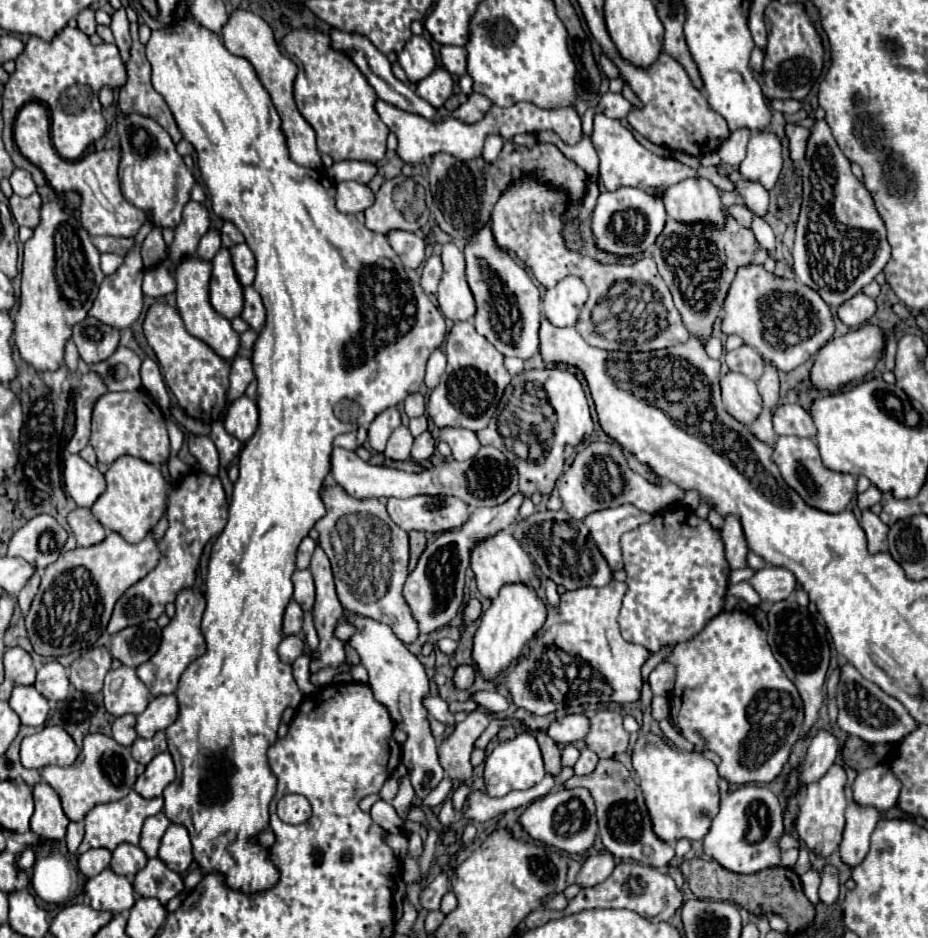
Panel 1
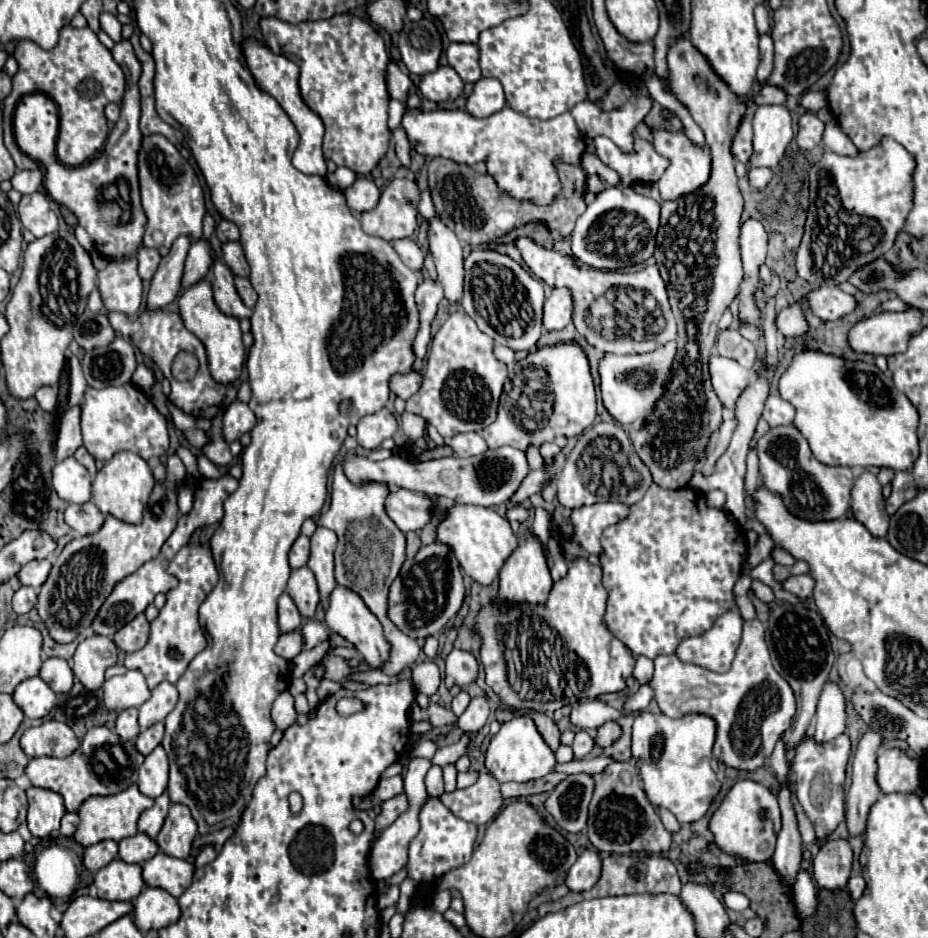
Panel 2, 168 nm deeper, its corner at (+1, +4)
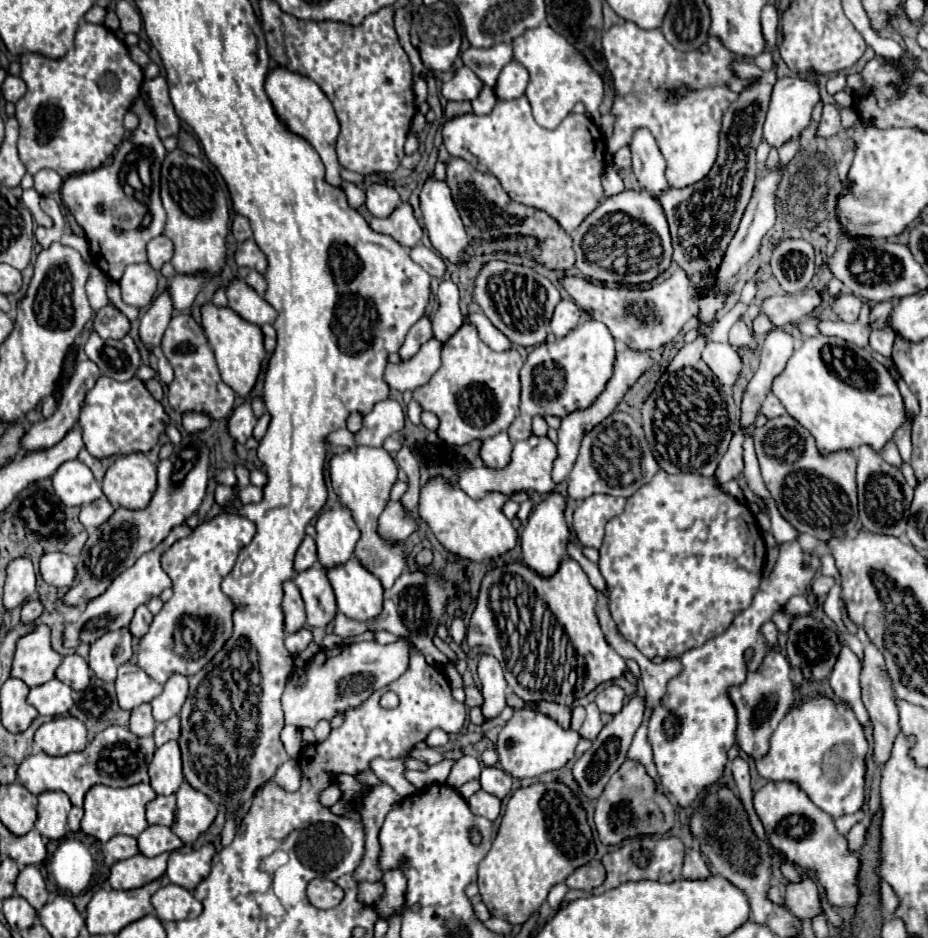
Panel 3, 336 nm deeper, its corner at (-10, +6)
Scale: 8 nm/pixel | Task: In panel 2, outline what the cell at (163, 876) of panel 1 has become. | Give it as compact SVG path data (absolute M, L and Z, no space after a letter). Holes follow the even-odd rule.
M163 852L155 854L143 864L143 878L147 886L157 886L179 898L193 880L195 864L189 860L173 858Z

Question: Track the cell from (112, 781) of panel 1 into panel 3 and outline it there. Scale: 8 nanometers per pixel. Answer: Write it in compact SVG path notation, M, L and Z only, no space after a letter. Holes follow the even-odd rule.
M108 726L106 730L98 732L82 752L72 752L58 758L48 756L44 752L28 756L18 768L18 780L32 794L62 790L70 796L74 806L82 806L86 792L96 784L104 784L112 788L128 788L140 782L148 782L148 766L152 762L154 750L156 748L152 736L140 738L124 726Z

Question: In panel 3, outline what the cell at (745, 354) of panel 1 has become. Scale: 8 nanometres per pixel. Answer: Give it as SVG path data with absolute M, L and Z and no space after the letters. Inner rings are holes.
M736 322L730 330L730 344L734 348L746 348L752 354L758 350L758 340L754 336L754 332L744 324L744 322Z

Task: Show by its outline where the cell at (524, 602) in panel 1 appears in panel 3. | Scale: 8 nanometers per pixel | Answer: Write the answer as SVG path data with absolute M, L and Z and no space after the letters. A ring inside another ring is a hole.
M556 492L548 494L546 500L542 500L532 510L532 514L528 518L528 524L526 524L526 528L522 532L522 538L520 538L522 562L542 578L550 578L552 574L556 574L558 568L560 568L560 562L566 556L566 544L568 544L570 530L568 530L568 524L564 520L564 504L566 502L560 494L556 494Z

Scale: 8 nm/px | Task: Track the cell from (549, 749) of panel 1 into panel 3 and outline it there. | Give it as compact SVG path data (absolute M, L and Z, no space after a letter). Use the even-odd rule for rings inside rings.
M540 702L538 710L544 712L546 716L552 716L552 720L556 720L562 728L570 728L570 710L566 706L552 704L552 702Z

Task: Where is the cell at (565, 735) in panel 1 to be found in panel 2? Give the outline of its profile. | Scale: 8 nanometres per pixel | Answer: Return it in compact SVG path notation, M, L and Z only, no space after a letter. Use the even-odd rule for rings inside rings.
M582 698L571 710L571 722L583 730L599 728L601 724L605 724L609 720L617 722L621 716L623 716L622 711L615 710L598 699Z

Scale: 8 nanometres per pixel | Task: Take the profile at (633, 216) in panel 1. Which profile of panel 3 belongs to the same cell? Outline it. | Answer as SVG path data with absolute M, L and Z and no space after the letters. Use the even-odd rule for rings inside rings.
M624 190L604 198L574 232L574 252L578 270L590 280L624 286L654 280L672 262L672 242L662 204L644 190Z

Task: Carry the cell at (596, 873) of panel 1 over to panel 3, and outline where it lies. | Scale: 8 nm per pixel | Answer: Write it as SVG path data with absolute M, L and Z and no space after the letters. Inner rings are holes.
M592 860L584 866L580 866L578 870L574 870L574 874L570 874L566 878L566 884L568 888L578 888L578 890L584 890L584 892L592 892L594 888L598 888L602 882L604 882L604 866L600 860Z

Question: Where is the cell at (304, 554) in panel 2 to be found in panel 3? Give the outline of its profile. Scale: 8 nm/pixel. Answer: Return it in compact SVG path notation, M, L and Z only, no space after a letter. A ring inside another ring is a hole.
M306 536L296 552L296 560L294 560L294 568L296 572L302 572L306 568L310 568L314 562L318 560L318 554L316 554L316 542L312 536Z

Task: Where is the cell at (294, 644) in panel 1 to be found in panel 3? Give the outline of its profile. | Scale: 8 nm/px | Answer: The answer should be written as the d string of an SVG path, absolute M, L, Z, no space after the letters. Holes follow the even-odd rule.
M302 628L302 630L286 636L286 648L292 656L298 656L302 650L306 650L310 642L312 642L312 632L308 628Z

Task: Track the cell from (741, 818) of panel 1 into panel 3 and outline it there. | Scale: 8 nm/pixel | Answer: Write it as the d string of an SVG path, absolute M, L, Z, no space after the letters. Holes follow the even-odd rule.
M768 782L754 792L754 810L760 816L772 846L782 850L788 860L794 860L804 870L816 872L818 884L826 890L826 898L832 906L856 906L858 860L848 852L846 838L836 832L834 822L826 812L814 806L812 800L792 782Z

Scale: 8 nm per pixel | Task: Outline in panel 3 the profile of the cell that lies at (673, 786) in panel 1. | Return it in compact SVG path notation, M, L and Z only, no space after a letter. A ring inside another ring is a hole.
M796 540L778 546L780 554L768 578L760 582L752 604L740 612L730 628L710 638L706 644L692 648L680 656L682 674L668 684L668 694L660 708L652 710L648 722L648 744L654 750L654 762L664 788L674 796L678 806L690 808L696 800L722 778L726 750L734 744L736 710L728 698L728 686L740 684L748 670L756 670L766 654L766 642L760 626L786 604L794 594L806 594L810 582L820 568L818 556L804 554ZM746 648L752 648L752 658L744 660Z

